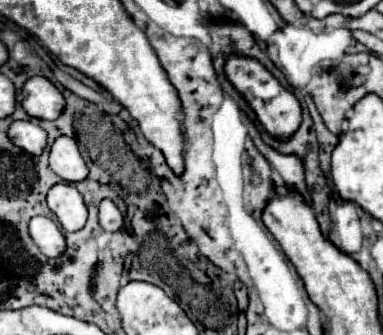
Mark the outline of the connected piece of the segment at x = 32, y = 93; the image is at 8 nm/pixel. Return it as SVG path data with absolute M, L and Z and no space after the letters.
M31 77L23 85L21 105L29 117L57 119L65 107L65 99L49 79Z

